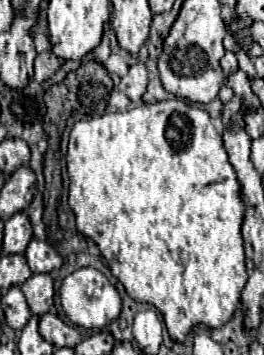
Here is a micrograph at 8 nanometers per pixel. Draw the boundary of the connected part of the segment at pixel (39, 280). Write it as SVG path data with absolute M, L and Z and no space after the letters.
M32 274L22 286L28 306L34 314L46 314L54 300L54 278L50 274Z

